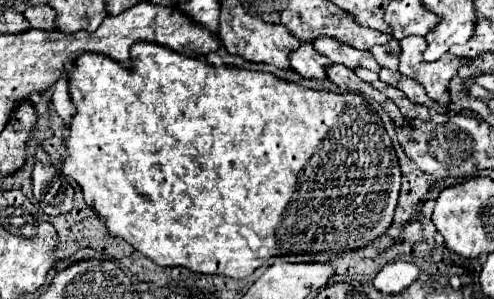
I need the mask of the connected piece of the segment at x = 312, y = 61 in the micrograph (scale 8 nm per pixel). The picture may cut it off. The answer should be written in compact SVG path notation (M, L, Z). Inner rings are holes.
M300 42L300 46L290 54L290 64L304 78L320 78L320 80L324 80L326 78L324 66L328 66L330 62L326 62L326 58L322 54L318 54L312 44Z

